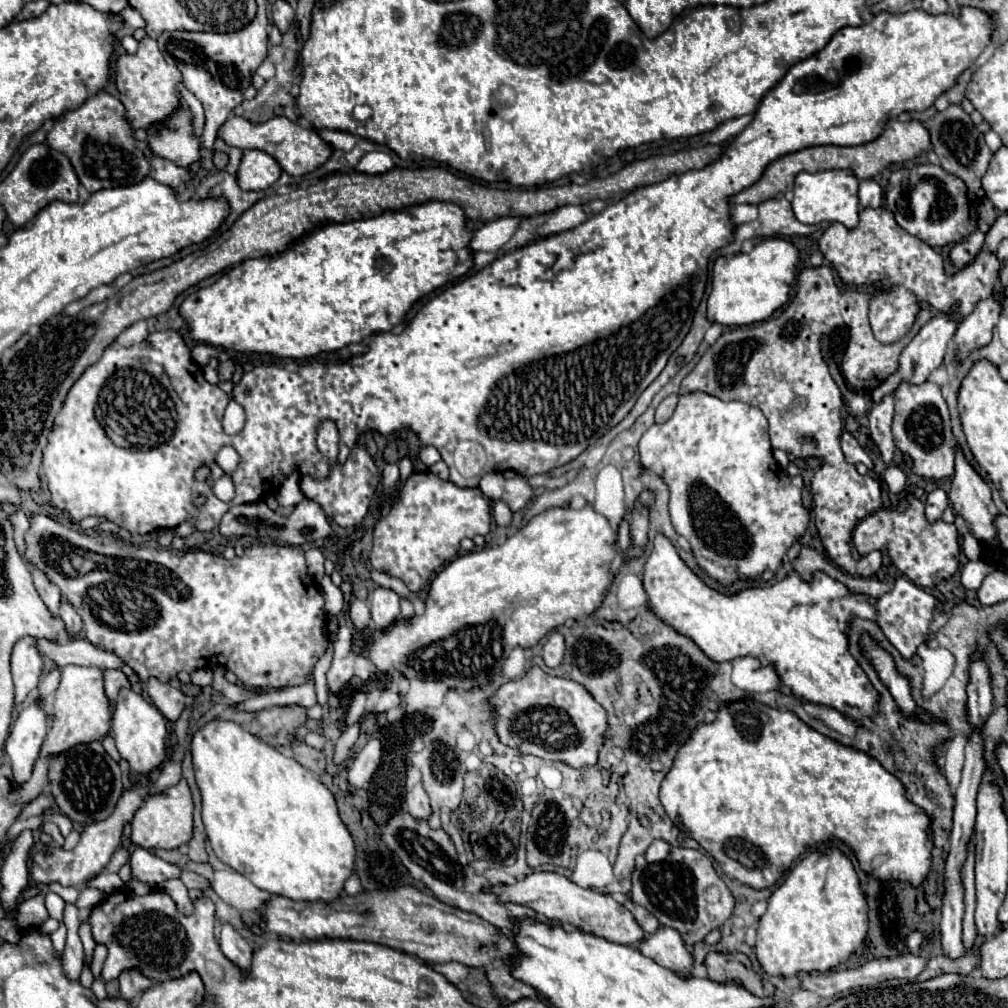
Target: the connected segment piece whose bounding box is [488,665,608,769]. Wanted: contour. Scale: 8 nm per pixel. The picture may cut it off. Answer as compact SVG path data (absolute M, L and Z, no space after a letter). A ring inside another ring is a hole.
M532 665L524 677L516 679L516 681L508 681L504 683L490 699L488 699L492 711L494 711L494 731L498 735L498 739L520 751L522 755L534 755L534 757L540 757L540 759L552 759L552 761L562 761L574 769L582 769L582 767L592 767L596 765L598 761L598 753L600 749L604 747L606 743L606 731L608 731L608 717L606 717L606 709L596 703L596 699L592 697L592 693L588 689L584 689L578 681L572 681L572 679L566 679L566 677L554 677L554 675L548 675L544 673L538 665ZM532 707L558 707L558 709L564 709L574 727L578 729L578 743L572 745L572 747L562 747L562 749L556 749L556 751L548 751L544 745L536 745L532 741L526 741L526 739L520 739L516 733L510 733L510 727L512 727L512 721L532 709Z

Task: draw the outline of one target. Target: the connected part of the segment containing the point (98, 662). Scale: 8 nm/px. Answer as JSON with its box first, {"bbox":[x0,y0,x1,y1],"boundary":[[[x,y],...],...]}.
{"bbox":[38,637,126,669],"boundary":[[[78,637],[76,641],[70,641],[66,645],[54,645],[48,639],[38,641],[38,649],[54,659],[60,667],[64,665],[86,665],[86,667],[98,667],[98,669],[122,669],[126,663],[118,655],[104,651],[100,647],[94,647],[88,639]]]}

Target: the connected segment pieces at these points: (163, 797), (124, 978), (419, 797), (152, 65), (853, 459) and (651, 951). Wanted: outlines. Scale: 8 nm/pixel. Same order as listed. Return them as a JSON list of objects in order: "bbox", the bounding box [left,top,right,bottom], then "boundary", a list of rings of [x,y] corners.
[{"bbox":[130,779,192,849],"boundary":[[[180,779],[178,785],[168,787],[158,795],[150,795],[134,813],[130,843],[142,849],[176,849],[182,843],[188,843],[192,837],[192,811],[192,793],[186,785],[186,779]]]},{"bbox":[118,969,154,1001],"boundary":[[[134,969],[124,971],[118,981],[120,981],[120,997],[126,999],[126,1001],[134,1001],[142,991],[146,991],[154,985],[146,977],[140,977],[140,973],[136,973]]]},{"bbox":[406,783,430,817],"boundary":[[[416,783],[408,793],[406,793],[406,809],[408,813],[412,813],[412,817],[430,817],[430,803],[428,803],[428,795],[422,787],[422,783]]]},{"bbox":[116,37,180,129],"boundary":[[[144,37],[138,43],[138,51],[134,55],[122,53],[116,57],[116,89],[118,99],[126,109],[126,121],[132,129],[146,129],[152,121],[160,121],[160,117],[168,117],[172,113],[172,105],[180,101],[176,93],[176,85],[180,81],[180,71],[168,65],[156,45],[156,39]]]},{"bbox":[840,431,874,469],"boundary":[[[848,431],[842,433],[840,445],[842,445],[842,453],[844,453],[844,457],[846,457],[848,463],[864,463],[868,469],[874,467],[872,459],[866,455],[866,451],[858,445],[858,441]]]},{"bbox":[640,927,694,977],"boundary":[[[670,927],[658,929],[654,935],[648,935],[640,945],[640,953],[654,959],[658,965],[674,971],[678,977],[692,977],[694,957],[686,949],[680,933]]]}]

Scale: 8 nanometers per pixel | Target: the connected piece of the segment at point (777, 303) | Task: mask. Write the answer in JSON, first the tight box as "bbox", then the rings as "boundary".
{"bbox":[708,239,798,327],"boundary":[[[764,239],[750,253],[718,257],[712,267],[712,291],[708,297],[708,321],[742,327],[766,321],[788,301],[790,285],[796,279],[798,251],[790,241]]]}

